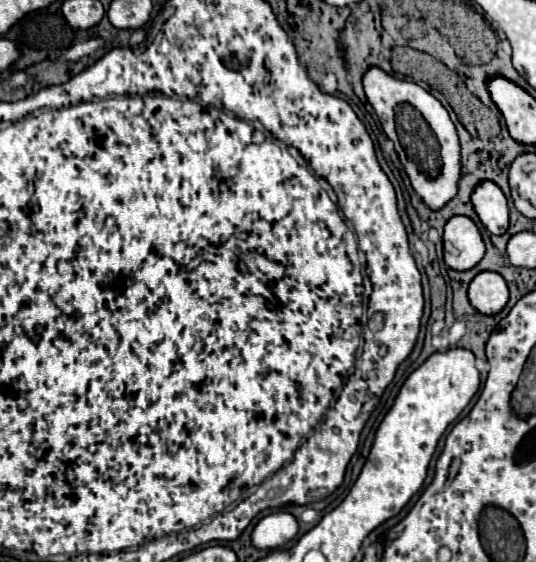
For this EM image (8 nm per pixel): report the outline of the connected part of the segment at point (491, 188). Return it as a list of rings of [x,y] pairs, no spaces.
[[[491,181],[479,183],[471,195],[471,203],[473,203],[481,223],[485,225],[485,229],[491,235],[507,233],[509,207],[507,207],[507,199],[505,199],[503,191],[495,183],[491,183]]]

